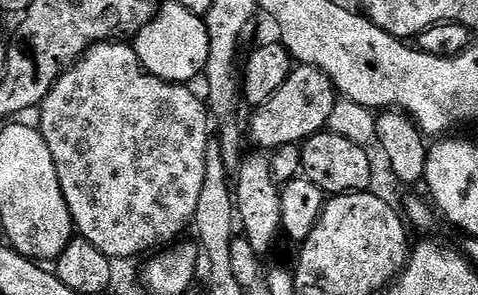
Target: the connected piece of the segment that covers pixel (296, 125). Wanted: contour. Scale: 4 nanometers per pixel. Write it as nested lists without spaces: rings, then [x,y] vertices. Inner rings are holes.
[[[307,64],[295,67],[288,82],[268,98],[260,107],[253,109],[254,117],[248,120],[248,140],[258,150],[273,150],[285,144],[301,145],[308,137],[323,131],[329,125],[330,115],[340,99],[334,83],[319,68]]]

